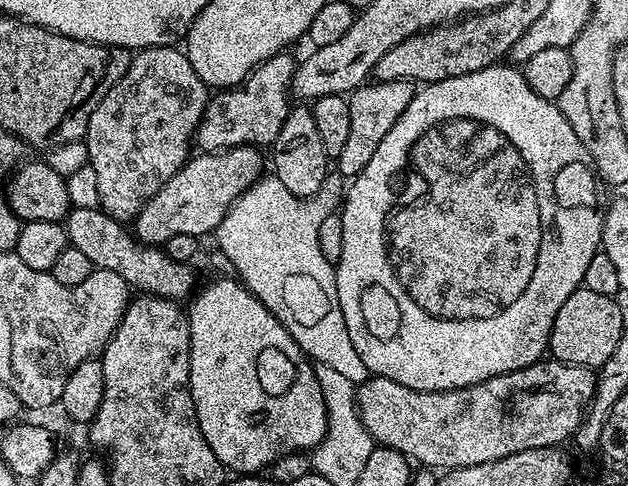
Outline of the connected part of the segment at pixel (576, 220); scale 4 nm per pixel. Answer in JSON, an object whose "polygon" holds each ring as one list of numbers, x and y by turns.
{"polygon":[[500,62,485,70,477,70,473,74,446,76,441,82,422,85,409,102,409,106,405,106,405,114,401,114,401,118,397,118,393,130,389,130,389,134,385,134,385,138,381,138,381,146,377,146,373,158,369,158,369,166,365,166,365,170,361,170,361,174,350,181,351,188,349,184,345,192,345,199,341,204,345,250,341,250,341,258,335,265,335,281,337,282,337,298,341,306,341,314,345,318,345,326,349,330,349,338,353,338,353,347,357,349,357,354,361,354,361,362,365,362,368,373,384,376,393,382,401,382,401,386,409,386,409,390,444,392,454,388,464,388,465,386,473,386,477,382,485,382,490,376,500,376,506,372,521,370,530,364,538,364,540,360,544,359,551,343,553,318,557,318,557,310,561,310,561,305,564,304,565,298,569,298,569,294,573,294,580,288,585,278,585,270,589,267,589,261,595,252,600,251,603,243,603,212,601,208,598,208,600,185,597,183,597,173,594,164,591,163,591,156,585,150,585,146,581,146,581,138,577,138,577,134,573,134,573,126,569,126,558,103,541,98,541,94,532,90,529,82,525,82,523,73,518,67,506,68,505,65,506,63]]}

